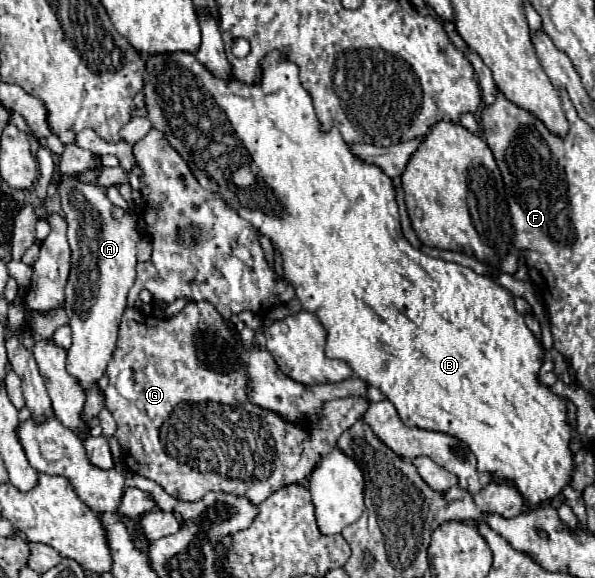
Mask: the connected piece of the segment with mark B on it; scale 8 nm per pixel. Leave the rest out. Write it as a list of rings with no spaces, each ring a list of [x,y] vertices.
[[[272,51],[264,59],[264,71],[262,71],[260,85],[244,85],[236,79],[230,79],[228,83],[222,79],[216,79],[190,53],[154,55],[154,57],[146,59],[142,93],[146,95],[148,119],[152,121],[152,125],[156,129],[166,131],[170,145],[186,159],[194,177],[198,179],[198,183],[212,193],[220,193],[222,199],[230,207],[234,207],[234,211],[240,217],[250,221],[256,231],[270,237],[270,241],[280,249],[282,261],[284,261],[286,281],[290,281],[294,285],[296,297],[300,299],[302,307],[310,313],[316,313],[316,317],[322,321],[322,325],[328,331],[326,357],[346,361],[362,381],[378,387],[388,397],[388,401],[396,407],[404,425],[440,431],[440,433],[448,433],[452,437],[458,437],[476,455],[478,471],[494,473],[498,479],[510,481],[518,489],[518,493],[522,493],[522,497],[526,499],[526,503],[530,507],[538,507],[542,503],[552,501],[554,497],[558,497],[564,491],[564,487],[568,487],[572,483],[572,475],[576,471],[576,465],[574,465],[574,451],[570,449],[572,427],[568,423],[568,405],[566,405],[566,399],[552,393],[552,389],[548,385],[542,385],[538,379],[542,363],[550,361],[552,353],[548,349],[544,351],[542,343],[526,327],[524,315],[516,311],[514,297],[508,289],[498,285],[492,277],[476,275],[470,267],[430,257],[430,255],[422,253],[420,249],[414,249],[406,241],[406,237],[402,235],[402,229],[400,229],[392,179],[386,177],[378,167],[362,163],[360,159],[356,159],[350,153],[348,143],[344,143],[344,139],[340,137],[338,129],[332,129],[328,133],[320,131],[320,123],[314,115],[312,99],[310,99],[308,91],[300,85],[298,67],[294,63],[282,59],[276,51]]]

